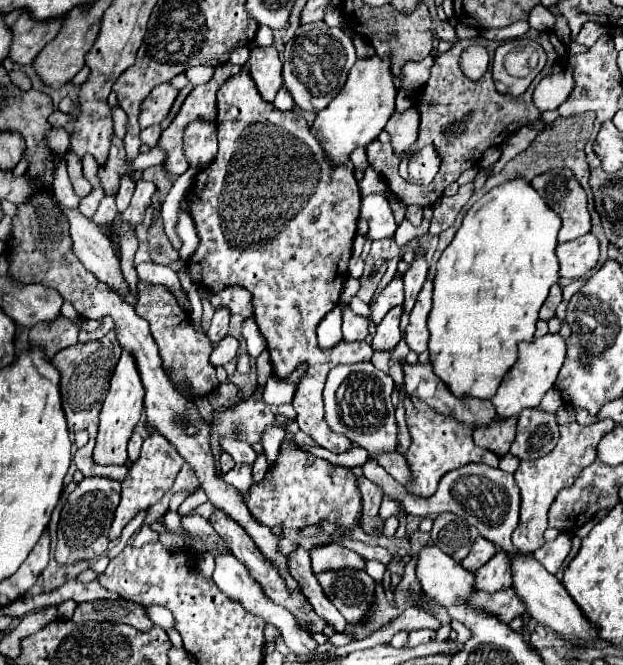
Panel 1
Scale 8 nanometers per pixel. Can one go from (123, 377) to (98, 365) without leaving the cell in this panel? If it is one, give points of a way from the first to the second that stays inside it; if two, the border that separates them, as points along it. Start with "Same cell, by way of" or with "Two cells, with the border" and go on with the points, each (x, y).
Two cells, with the border (113, 375), (117, 363), (121, 358), (122, 350)

